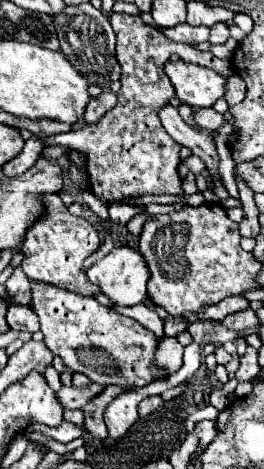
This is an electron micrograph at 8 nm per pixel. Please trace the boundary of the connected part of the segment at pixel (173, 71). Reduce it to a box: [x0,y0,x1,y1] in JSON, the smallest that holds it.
[165,60,227,108]

